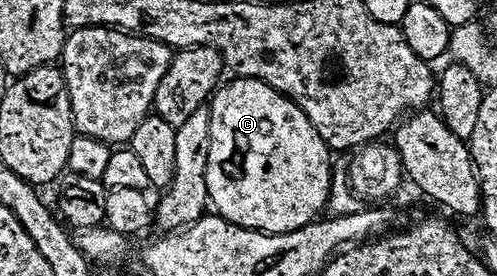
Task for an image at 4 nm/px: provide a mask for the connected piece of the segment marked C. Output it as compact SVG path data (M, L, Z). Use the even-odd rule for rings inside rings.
M252 76L231 78L231 81L227 85L225 84L216 87L209 100L211 117L209 118L209 150L207 151L207 198L213 205L214 211L218 215L224 216L230 224L269 233L295 231L314 221L324 211L330 192L333 165L332 149L328 148L327 143L321 138L321 134L317 134L317 130L309 122L309 118L304 112L291 99L284 96L278 88L269 86L263 80L258 80Z

